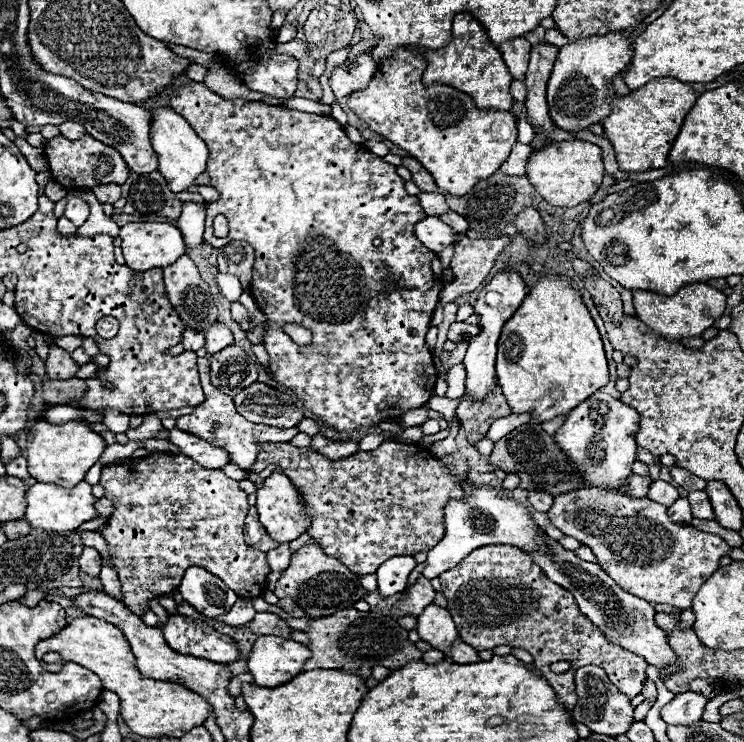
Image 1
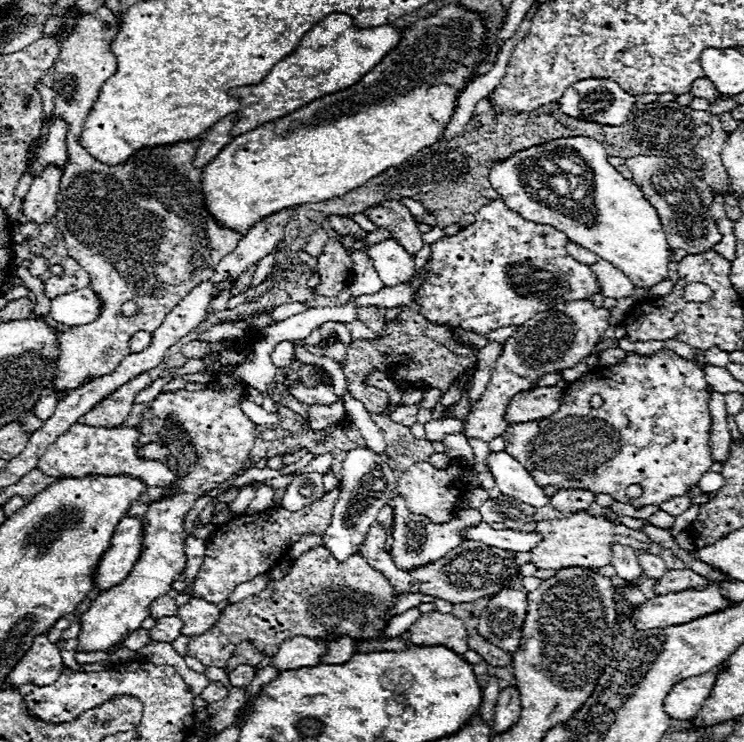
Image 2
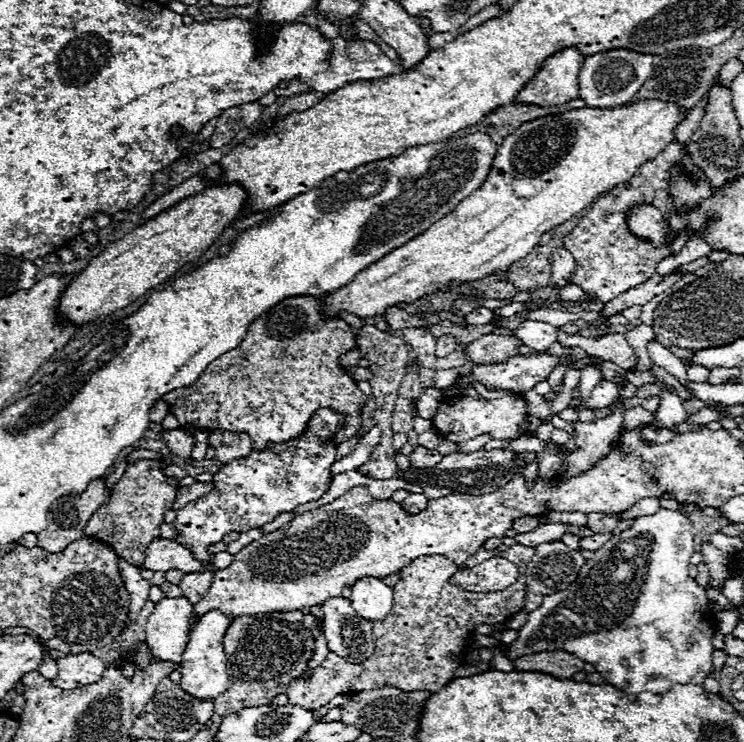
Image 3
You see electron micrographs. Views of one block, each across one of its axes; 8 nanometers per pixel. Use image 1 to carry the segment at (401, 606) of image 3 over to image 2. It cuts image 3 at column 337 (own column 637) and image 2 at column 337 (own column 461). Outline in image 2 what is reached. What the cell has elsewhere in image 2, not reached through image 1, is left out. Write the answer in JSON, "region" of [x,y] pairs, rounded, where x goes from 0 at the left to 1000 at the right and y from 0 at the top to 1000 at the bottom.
{"region":[[[425,736],[406,747],[395,757],[392,771],[376,784],[360,784],[358,795],[349,801],[301,817],[298,830],[293,830],[293,841],[288,841],[282,852],[255,860],[253,884],[269,889],[277,900],[301,900],[301,892],[312,884],[315,871],[325,863],[339,863],[358,884],[371,881],[376,868],[392,857],[425,860],[433,849],[503,863],[519,844],[511,830],[530,814],[530,809],[522,779],[497,765],[484,747],[470,749],[460,760],[449,755],[438,739]]]}

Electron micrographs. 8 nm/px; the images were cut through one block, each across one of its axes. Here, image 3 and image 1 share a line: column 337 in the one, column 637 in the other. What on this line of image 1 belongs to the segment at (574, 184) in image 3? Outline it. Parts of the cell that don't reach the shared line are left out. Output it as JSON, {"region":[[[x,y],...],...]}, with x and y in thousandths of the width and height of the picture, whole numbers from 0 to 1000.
{"region":[[[925,383],[914,388],[906,399],[890,399],[871,391],[855,391],[849,396],[852,396],[852,415],[855,415],[858,431],[863,431],[884,453],[901,461],[944,453],[944,447],[957,442],[960,434],[968,426],[973,426],[973,418],[976,418],[976,399],[952,383]]]}

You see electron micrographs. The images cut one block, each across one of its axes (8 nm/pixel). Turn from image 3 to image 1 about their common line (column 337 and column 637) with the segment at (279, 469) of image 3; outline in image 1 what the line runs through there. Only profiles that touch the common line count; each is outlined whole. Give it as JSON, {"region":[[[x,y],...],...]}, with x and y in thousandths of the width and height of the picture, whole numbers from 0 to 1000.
{"region":[[[801,528],[763,558],[758,574],[745,585],[745,593],[755,604],[755,609],[763,612],[769,628],[788,652],[785,658],[836,663],[839,647],[852,639],[849,625],[858,620],[858,601],[852,593],[858,577],[860,558],[849,547],[812,528]]]}

